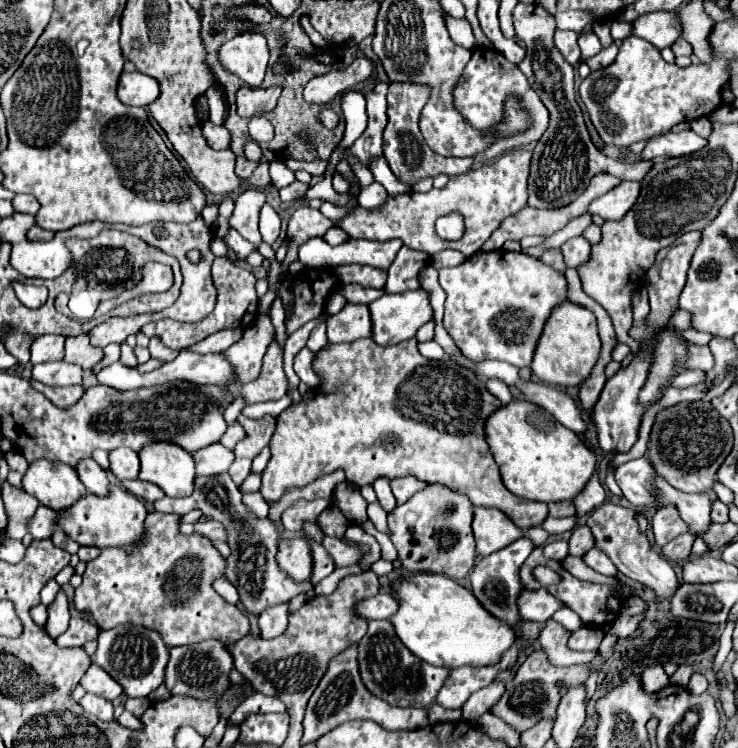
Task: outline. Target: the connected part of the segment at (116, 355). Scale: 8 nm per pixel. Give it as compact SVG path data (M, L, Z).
M112 343L103 348L104 358L102 361L93 369L93 374L96 375L100 369L108 364L118 361L120 358L120 344Z

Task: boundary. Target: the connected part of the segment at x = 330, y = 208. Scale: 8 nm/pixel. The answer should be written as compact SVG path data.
M352 198L344 207L335 207L329 202L323 202L319 210L324 216L330 218L336 224L336 222L339 222L346 214L350 214L354 206L356 206L356 200Z

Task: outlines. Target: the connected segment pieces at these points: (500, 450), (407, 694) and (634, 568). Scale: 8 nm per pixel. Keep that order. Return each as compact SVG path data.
M514 400L498 408L496 412L492 412L484 424L484 438L486 438L486 444L490 446L494 462L500 468L500 476L506 490L524 500L546 502L546 504L560 502L560 500L574 500L584 490L588 478L596 470L594 452L588 450L572 430L560 426L552 418L552 414L548 414L544 408L530 404L526 400Z
M372 620L372 624L368 624L366 636L358 642L358 668L364 686L368 686L374 696L398 706L430 706L448 676L448 668L432 666L416 658L400 638L396 638L390 620Z
M602 504L598 508L594 508L588 514L588 528L592 530L594 538L596 538L596 548L604 550L606 556L612 560L612 564L628 578L628 580L636 580L642 582L642 586L648 586L658 600L672 600L680 582L678 576L672 568L672 564L658 552L652 550L648 538L644 534L640 534L638 524L634 520L634 510L632 508L624 508L618 504Z

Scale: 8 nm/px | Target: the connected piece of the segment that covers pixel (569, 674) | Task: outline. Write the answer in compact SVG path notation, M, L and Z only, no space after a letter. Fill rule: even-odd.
M534 650L516 670L516 676L506 684L506 692L504 696L498 700L498 704L492 706L492 712L496 712L496 716L504 718L504 722L516 726L518 730L528 730L532 728L540 718L554 718L556 716L556 706L564 694L566 688L562 688L560 684L566 686L574 686L574 684L582 684L586 682L588 674L592 668L602 668L600 656L586 664L586 666L568 666L568 668L556 668L546 660L546 654L542 650Z

